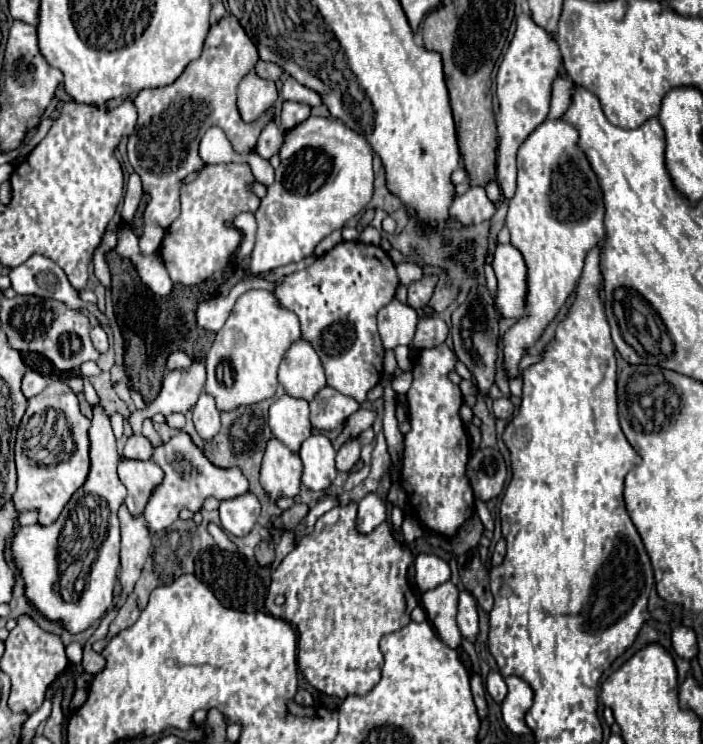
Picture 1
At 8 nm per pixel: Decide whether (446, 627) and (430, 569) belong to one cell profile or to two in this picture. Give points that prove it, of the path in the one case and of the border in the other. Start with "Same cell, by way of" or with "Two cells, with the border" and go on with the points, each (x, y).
Two cells, with the border (419, 594), (422, 594), (424, 591), (427, 590), (432, 590), (433, 588), (439, 586), (439, 584), (443, 584), (443, 582), (448, 582), (451, 580)

